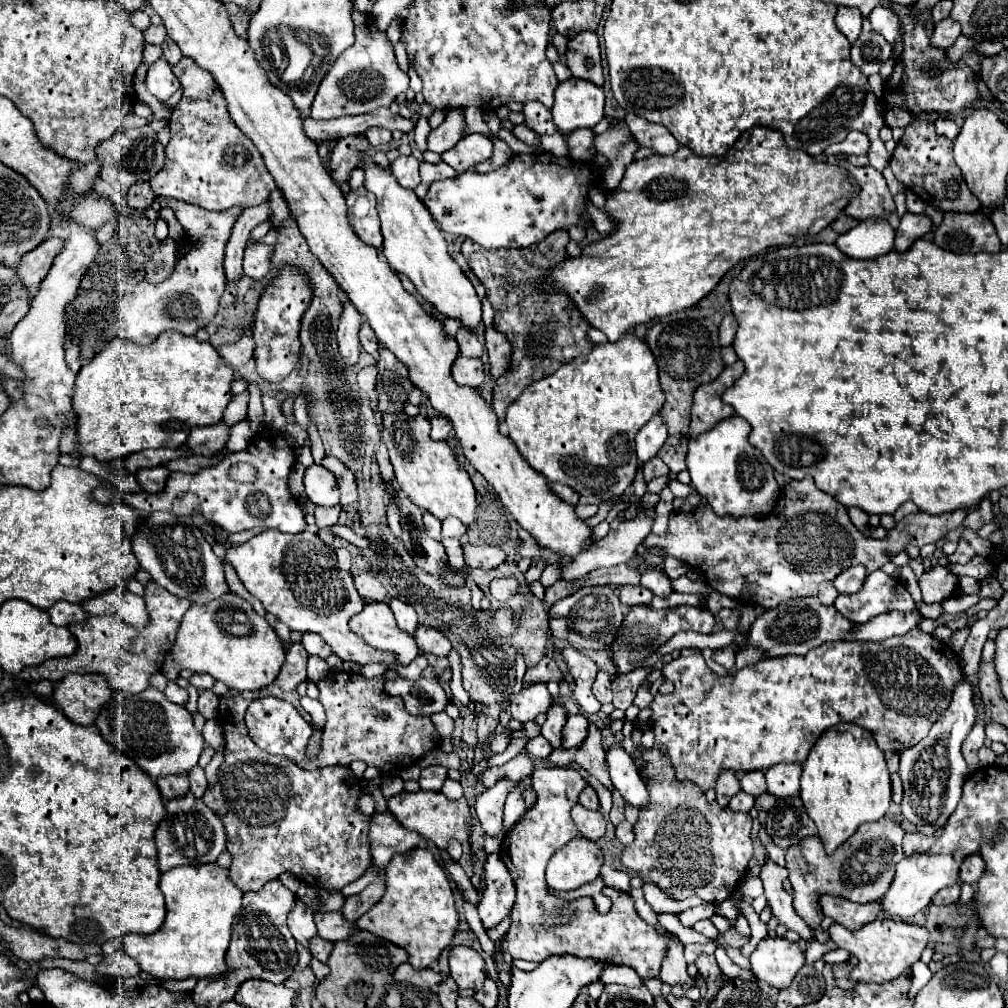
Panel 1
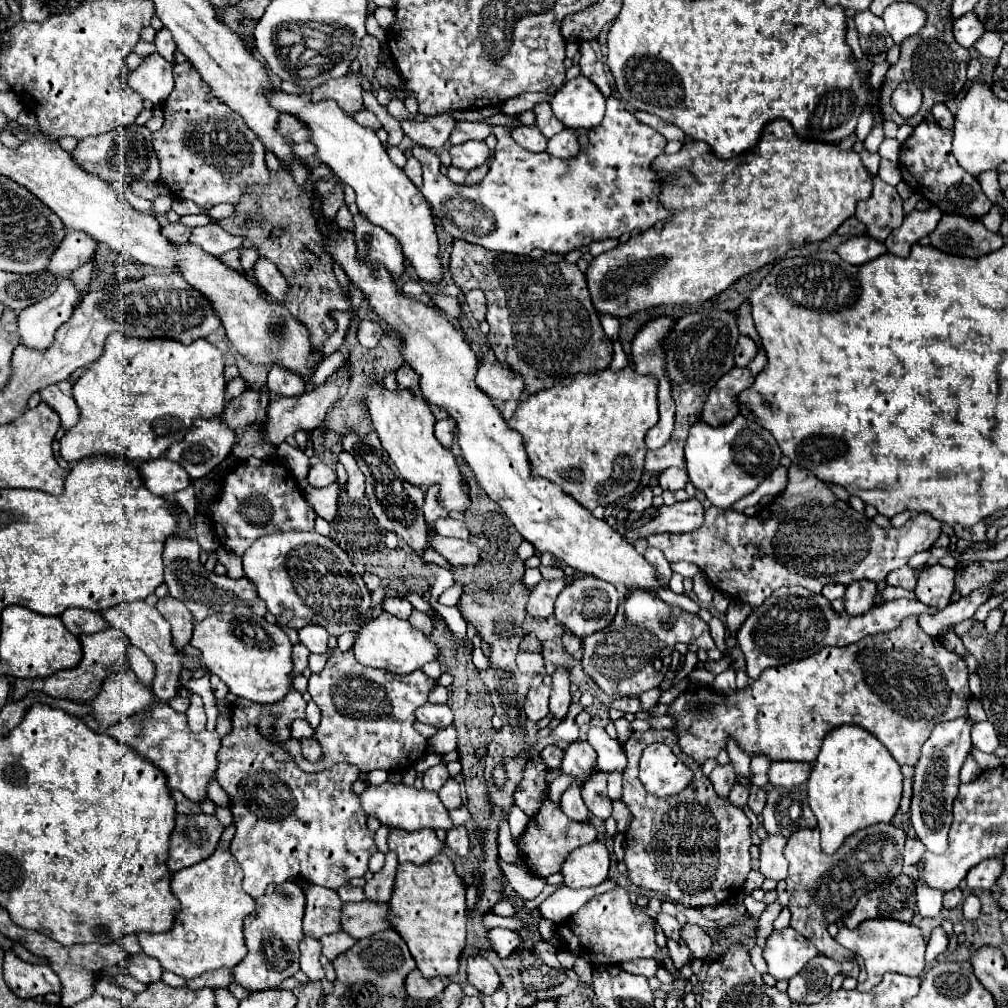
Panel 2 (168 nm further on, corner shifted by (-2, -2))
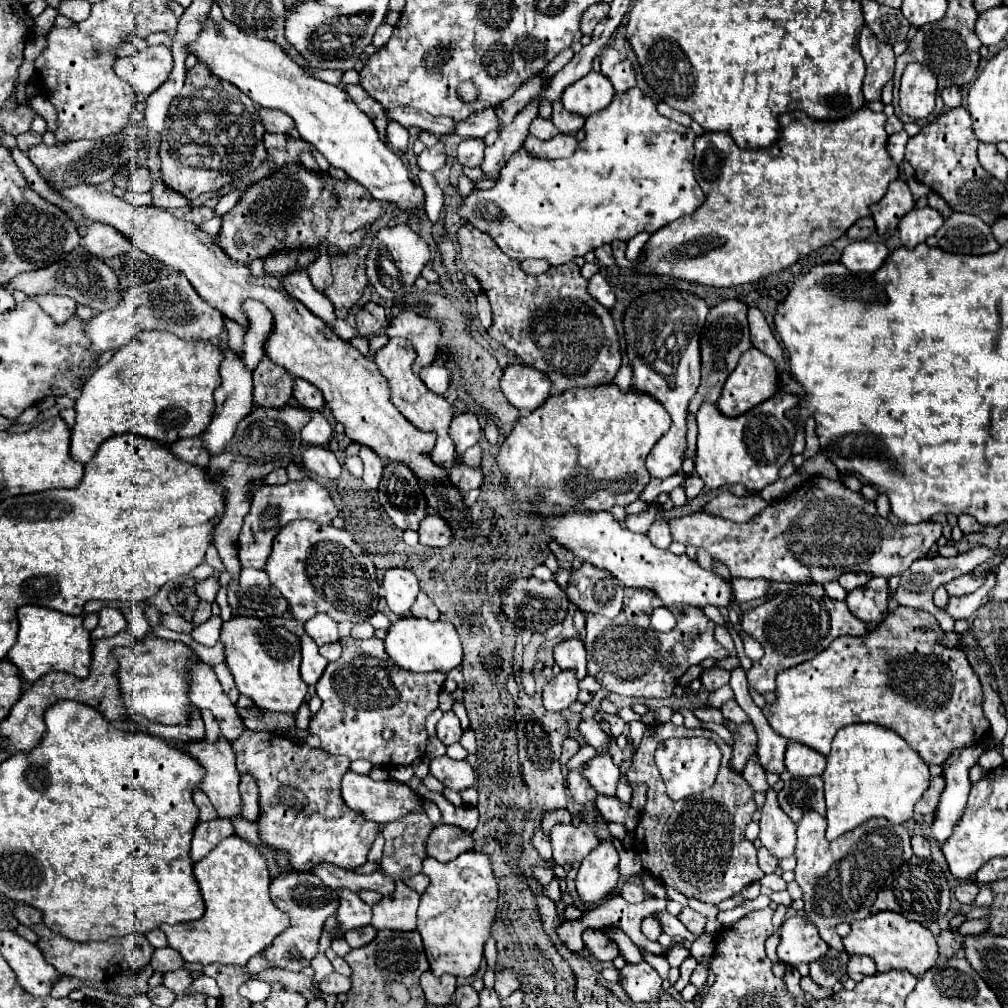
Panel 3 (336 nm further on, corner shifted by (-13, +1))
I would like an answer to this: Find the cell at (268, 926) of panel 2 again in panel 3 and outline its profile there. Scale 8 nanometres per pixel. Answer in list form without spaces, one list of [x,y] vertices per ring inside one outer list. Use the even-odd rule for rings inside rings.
[[[292,872],[292,874],[280,874],[278,878],[272,880],[270,896],[272,902],[290,916],[290,928],[278,934],[272,946],[262,952],[262,956],[282,970],[302,972],[306,966],[310,966],[312,958],[318,952],[318,940],[322,934],[324,920],[338,910],[338,894],[326,888],[326,884],[322,884],[322,880],[318,880],[318,876],[314,874]]]

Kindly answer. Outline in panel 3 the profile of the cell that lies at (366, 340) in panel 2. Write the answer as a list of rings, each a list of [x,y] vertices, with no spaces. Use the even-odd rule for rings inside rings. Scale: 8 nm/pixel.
[[[368,302],[362,310],[358,310],[356,322],[358,322],[358,334],[370,338],[370,336],[380,334],[386,328],[388,316],[386,316],[386,310],[380,304]]]

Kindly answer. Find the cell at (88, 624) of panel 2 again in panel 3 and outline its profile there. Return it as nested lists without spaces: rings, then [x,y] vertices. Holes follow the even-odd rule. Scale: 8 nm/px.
[[[106,606],[98,612],[98,626],[90,632],[90,636],[92,636],[92,640],[108,638],[108,636],[118,634],[124,628],[126,628],[126,616],[120,610]]]

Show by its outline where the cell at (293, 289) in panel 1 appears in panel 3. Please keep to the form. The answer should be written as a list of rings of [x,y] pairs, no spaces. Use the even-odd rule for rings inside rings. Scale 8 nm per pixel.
[[[296,378],[294,380],[294,388],[292,388],[294,400],[304,406],[304,408],[312,408],[312,410],[320,410],[324,406],[324,398],[322,392],[318,388],[314,388],[310,382]]]

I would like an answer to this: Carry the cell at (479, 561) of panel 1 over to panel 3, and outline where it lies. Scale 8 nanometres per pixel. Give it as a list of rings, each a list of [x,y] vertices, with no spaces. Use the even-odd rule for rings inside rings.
[[[428,514],[426,520],[422,520],[422,528],[418,530],[420,544],[424,546],[436,546],[446,548],[454,542],[454,530],[450,522],[438,514]]]

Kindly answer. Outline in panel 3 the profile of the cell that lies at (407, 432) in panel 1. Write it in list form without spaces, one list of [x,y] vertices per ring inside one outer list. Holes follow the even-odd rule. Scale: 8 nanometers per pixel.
[[[390,338],[388,344],[384,348],[378,350],[378,354],[374,356],[374,364],[378,364],[378,370],[382,372],[382,376],[388,380],[388,390],[390,390],[390,402],[398,408],[398,412],[410,420],[410,424],[422,432],[436,432],[436,444],[430,452],[430,458],[434,464],[448,468],[450,464],[456,464],[458,454],[454,448],[454,442],[448,436],[448,424],[452,420],[452,408],[446,402],[444,396],[430,392],[422,380],[412,372],[412,362],[416,358],[416,352],[412,348],[412,344],[404,338]]]

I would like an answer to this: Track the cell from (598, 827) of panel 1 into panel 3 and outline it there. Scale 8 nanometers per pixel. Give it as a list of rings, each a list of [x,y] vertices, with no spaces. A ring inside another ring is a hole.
[[[582,766],[578,770],[568,772],[568,790],[570,790],[574,802],[578,802],[580,806],[588,806],[596,800],[598,794],[594,794],[594,788],[590,788],[590,784],[580,776],[580,770],[582,770]]]

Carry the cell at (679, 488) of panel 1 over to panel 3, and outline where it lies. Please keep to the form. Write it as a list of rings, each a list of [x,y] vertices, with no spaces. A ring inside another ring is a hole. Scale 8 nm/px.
[[[692,474],[690,478],[684,480],[684,488],[686,488],[686,496],[688,496],[688,500],[694,500],[696,496],[702,494],[704,484],[702,484],[702,480],[700,480],[698,474]]]

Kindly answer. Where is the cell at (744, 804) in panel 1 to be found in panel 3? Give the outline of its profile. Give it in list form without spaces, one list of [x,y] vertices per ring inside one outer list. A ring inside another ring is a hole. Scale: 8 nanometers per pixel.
[[[754,758],[746,764],[742,776],[746,778],[746,782],[750,784],[750,788],[752,788],[754,792],[762,792],[762,794],[764,794],[764,792],[770,788],[768,782],[766,782],[766,772],[760,768],[760,764],[758,764]]]

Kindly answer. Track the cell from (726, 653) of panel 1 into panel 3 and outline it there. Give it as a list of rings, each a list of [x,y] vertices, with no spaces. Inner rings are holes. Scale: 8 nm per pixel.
[[[708,668],[708,670],[702,672],[700,680],[702,680],[704,690],[706,690],[706,692],[712,692],[712,690],[718,690],[720,686],[728,684],[730,672],[724,670],[724,668]]]

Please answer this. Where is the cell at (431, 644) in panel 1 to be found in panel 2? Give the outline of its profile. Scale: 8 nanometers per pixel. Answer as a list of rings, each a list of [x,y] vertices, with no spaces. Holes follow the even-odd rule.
[[[413,611],[411,613],[411,619],[409,619],[409,623],[413,625],[413,627],[417,627],[417,629],[421,629],[425,635],[429,635],[431,631],[433,631],[433,623],[431,623],[431,617],[427,615],[427,613],[423,613],[423,611]]]

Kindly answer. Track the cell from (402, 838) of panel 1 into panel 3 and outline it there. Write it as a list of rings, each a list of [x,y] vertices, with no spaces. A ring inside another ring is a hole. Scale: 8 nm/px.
[[[440,824],[426,838],[426,854],[438,862],[448,862],[466,850],[472,850],[472,836],[458,826]]]

